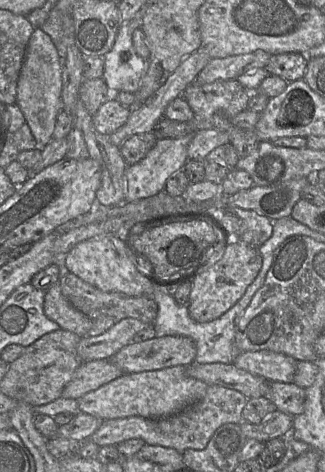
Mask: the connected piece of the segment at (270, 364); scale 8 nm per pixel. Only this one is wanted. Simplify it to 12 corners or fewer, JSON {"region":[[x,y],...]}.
{"region":[[270,350],[233,364],[269,382],[293,383],[297,361]]}

